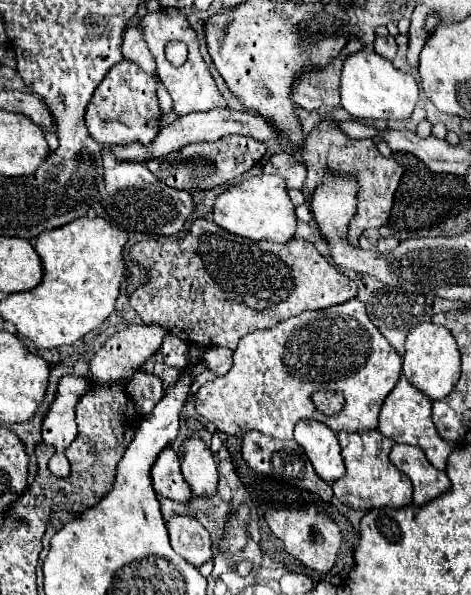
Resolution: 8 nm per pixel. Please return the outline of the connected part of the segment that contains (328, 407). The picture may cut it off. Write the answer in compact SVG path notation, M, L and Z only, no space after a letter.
M316 392L314 396L312 396L312 400L314 400L314 404L316 404L316 408L320 410L320 412L324 412L324 414L336 414L340 408L342 408L342 404L344 404L344 398L342 398L342 394L338 394L338 392Z

